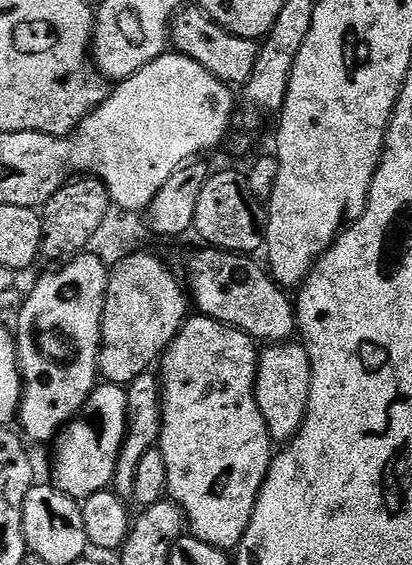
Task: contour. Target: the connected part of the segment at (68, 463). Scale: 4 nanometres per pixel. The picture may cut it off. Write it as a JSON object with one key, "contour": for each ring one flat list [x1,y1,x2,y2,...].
{"contour":[[100,383,87,399,84,418,76,418,63,429,55,448,54,487,84,501,88,496,112,487,123,439,127,437,127,389,121,384]]}

